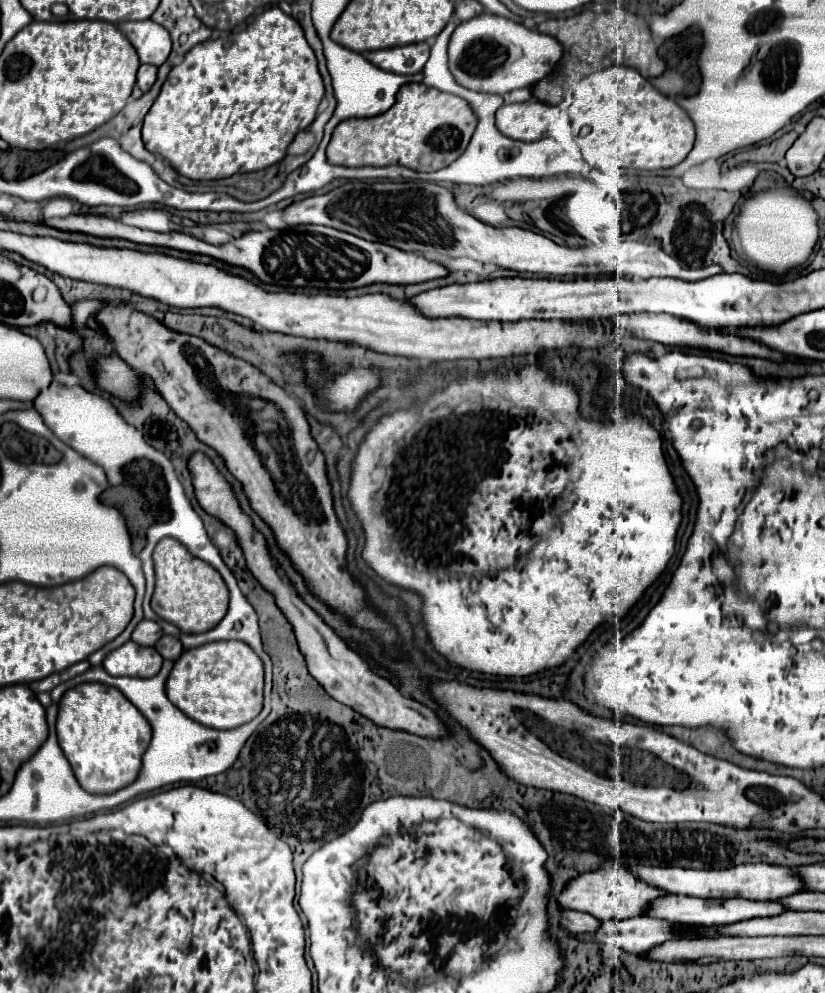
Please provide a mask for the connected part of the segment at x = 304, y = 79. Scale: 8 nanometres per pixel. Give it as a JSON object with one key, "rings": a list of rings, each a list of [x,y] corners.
{"rings":[[[273,6],[273,8],[267,8],[263,10],[259,16],[255,16],[255,20],[247,26],[247,30],[243,32],[233,32],[233,34],[227,34],[219,40],[205,40],[205,44],[197,44],[193,46],[181,64],[173,66],[157,100],[153,102],[151,110],[147,112],[145,116],[145,124],[143,124],[143,144],[149,152],[165,158],[167,162],[171,162],[171,166],[185,178],[191,178],[191,180],[219,180],[219,178],[229,178],[233,174],[245,174],[245,172],[255,172],[255,170],[263,170],[271,164],[277,164],[279,160],[285,158],[287,154],[287,148],[289,144],[295,140],[297,132],[305,130],[313,120],[315,120],[315,114],[317,114],[317,106],[321,102],[325,94],[325,88],[323,88],[323,80],[321,80],[321,74],[317,70],[317,60],[315,60],[315,54],[311,50],[311,46],[307,44],[305,40],[305,34],[303,34],[303,28],[297,24],[295,18],[291,18],[289,14],[285,14],[281,8]]]}

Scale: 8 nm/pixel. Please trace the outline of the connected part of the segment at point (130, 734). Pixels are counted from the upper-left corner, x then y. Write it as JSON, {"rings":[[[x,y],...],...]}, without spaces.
{"rings":[[[85,682],[63,694],[57,714],[57,738],[81,788],[91,794],[111,794],[137,778],[141,756],[151,742],[151,726],[119,690]]]}

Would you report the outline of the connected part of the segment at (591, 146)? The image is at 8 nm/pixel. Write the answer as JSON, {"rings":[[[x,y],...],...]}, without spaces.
{"rings":[[[607,66],[603,70],[587,74],[573,90],[573,102],[569,106],[569,118],[575,134],[575,142],[581,148],[585,162],[601,172],[615,170],[659,170],[671,168],[685,160],[695,142],[695,128],[687,112],[669,96],[661,94],[649,84],[637,70],[629,66]]]}

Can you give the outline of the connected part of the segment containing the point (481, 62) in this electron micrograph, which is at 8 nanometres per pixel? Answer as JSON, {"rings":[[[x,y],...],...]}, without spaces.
{"rings":[[[485,12],[481,16],[475,16],[473,20],[461,22],[455,28],[451,42],[449,42],[449,70],[455,76],[457,84],[461,84],[469,90],[489,92],[489,94],[505,94],[505,92],[511,92],[515,88],[533,86],[535,82],[545,78],[553,70],[553,66],[559,62],[561,52],[563,52],[563,48],[553,36],[529,30],[523,24],[517,24],[517,22],[507,20],[507,18]]]}

